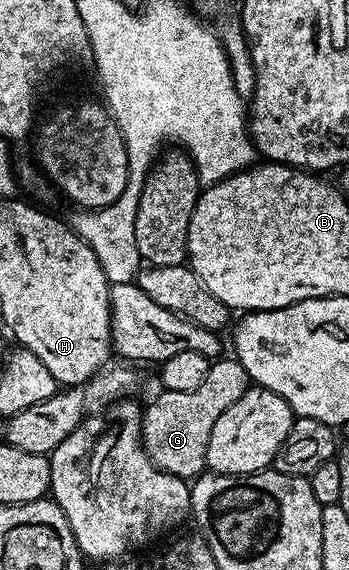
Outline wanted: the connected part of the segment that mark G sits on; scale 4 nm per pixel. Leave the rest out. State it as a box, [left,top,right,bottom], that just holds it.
[141,356,250,480]

